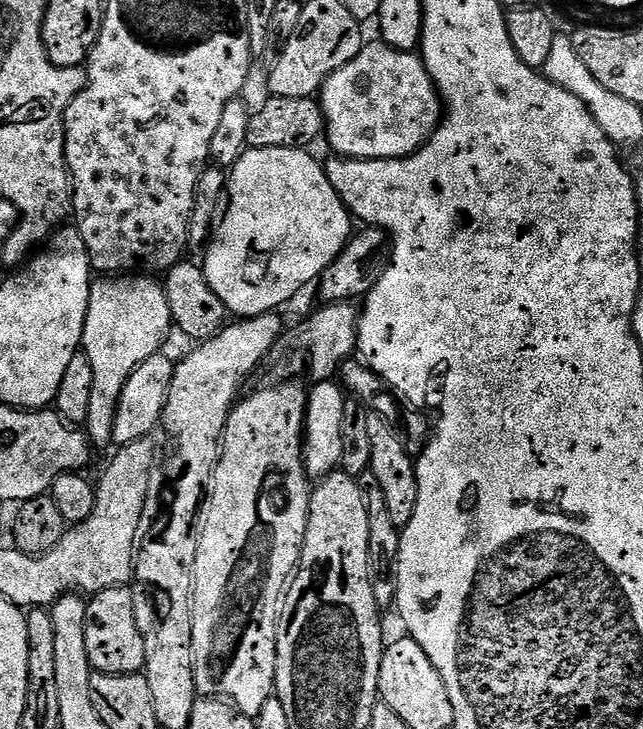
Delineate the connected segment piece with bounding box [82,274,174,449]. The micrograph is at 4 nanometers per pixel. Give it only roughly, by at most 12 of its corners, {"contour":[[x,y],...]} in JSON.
{"contour":[[148,274],[93,279],[86,435],[112,444],[130,374],[173,328]]}

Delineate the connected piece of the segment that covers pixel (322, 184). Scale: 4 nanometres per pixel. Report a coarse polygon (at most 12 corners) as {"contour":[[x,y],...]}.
{"contour":[[248,148],[206,245],[233,317],[283,309],[354,235],[324,164]]}

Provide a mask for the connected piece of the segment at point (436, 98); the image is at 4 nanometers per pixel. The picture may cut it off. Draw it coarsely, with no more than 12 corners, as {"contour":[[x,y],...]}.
{"contour":[[383,42],[320,87],[326,141],[412,156],[442,120],[423,59]]}

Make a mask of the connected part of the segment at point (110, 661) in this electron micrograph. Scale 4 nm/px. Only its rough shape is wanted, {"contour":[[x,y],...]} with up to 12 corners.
{"contour":[[131,587],[87,601],[93,672],[145,671],[149,641]]}

